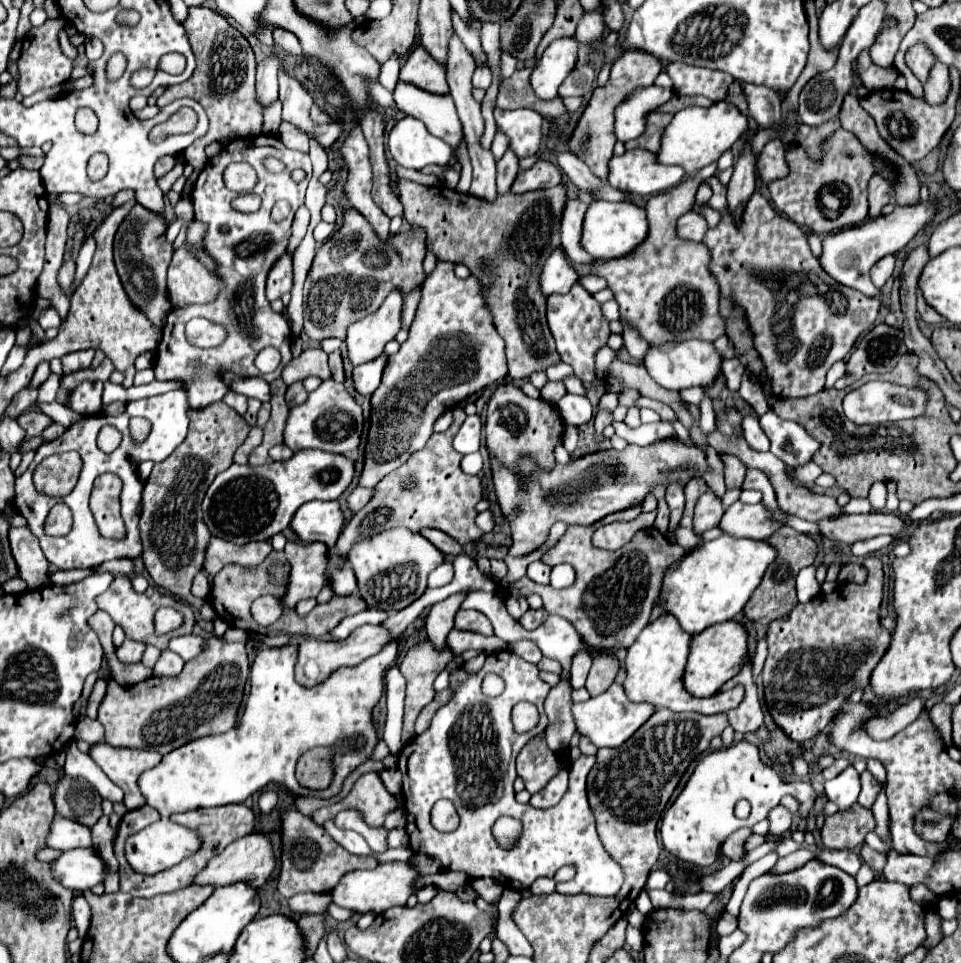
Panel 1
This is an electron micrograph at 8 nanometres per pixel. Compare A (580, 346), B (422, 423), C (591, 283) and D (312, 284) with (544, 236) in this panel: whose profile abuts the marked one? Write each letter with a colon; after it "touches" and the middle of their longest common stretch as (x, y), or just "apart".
A: touches (550, 329)
B: touches (493, 319)
C: apart
D: touches (424, 236)

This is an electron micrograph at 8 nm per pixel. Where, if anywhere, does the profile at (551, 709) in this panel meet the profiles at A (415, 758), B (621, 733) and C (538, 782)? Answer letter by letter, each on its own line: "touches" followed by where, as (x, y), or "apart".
A: touches (544, 710)
B: touches (573, 716)
C: touches (549, 746)

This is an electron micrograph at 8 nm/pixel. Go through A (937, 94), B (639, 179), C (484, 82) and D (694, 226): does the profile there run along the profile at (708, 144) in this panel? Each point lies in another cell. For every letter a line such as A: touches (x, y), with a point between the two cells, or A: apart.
A: apart
B: touches (671, 164)
C: apart
D: apart

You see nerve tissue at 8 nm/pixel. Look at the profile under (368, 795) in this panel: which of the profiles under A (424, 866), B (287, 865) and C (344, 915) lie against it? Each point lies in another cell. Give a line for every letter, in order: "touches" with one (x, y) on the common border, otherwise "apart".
A: apart
B: touches (316, 823)
C: apart

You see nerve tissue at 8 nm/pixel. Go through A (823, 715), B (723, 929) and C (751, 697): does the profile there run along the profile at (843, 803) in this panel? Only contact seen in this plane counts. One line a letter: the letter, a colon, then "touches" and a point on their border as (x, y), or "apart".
A: apart
B: apart
C: apart

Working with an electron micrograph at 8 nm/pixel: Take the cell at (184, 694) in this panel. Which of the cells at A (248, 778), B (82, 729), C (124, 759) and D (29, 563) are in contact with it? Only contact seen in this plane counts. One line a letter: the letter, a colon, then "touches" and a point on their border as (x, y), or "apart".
A: touches (209, 734)
B: touches (103, 728)
C: touches (134, 748)
D: apart

